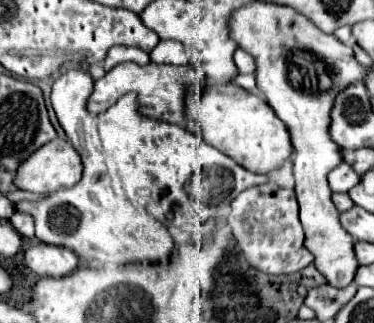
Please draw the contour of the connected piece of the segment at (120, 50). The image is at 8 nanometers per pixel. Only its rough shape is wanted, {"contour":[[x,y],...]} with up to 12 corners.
{"contour":[[113,46],[105,56],[103,68],[109,72],[121,62],[145,66],[149,54],[139,48]]}

